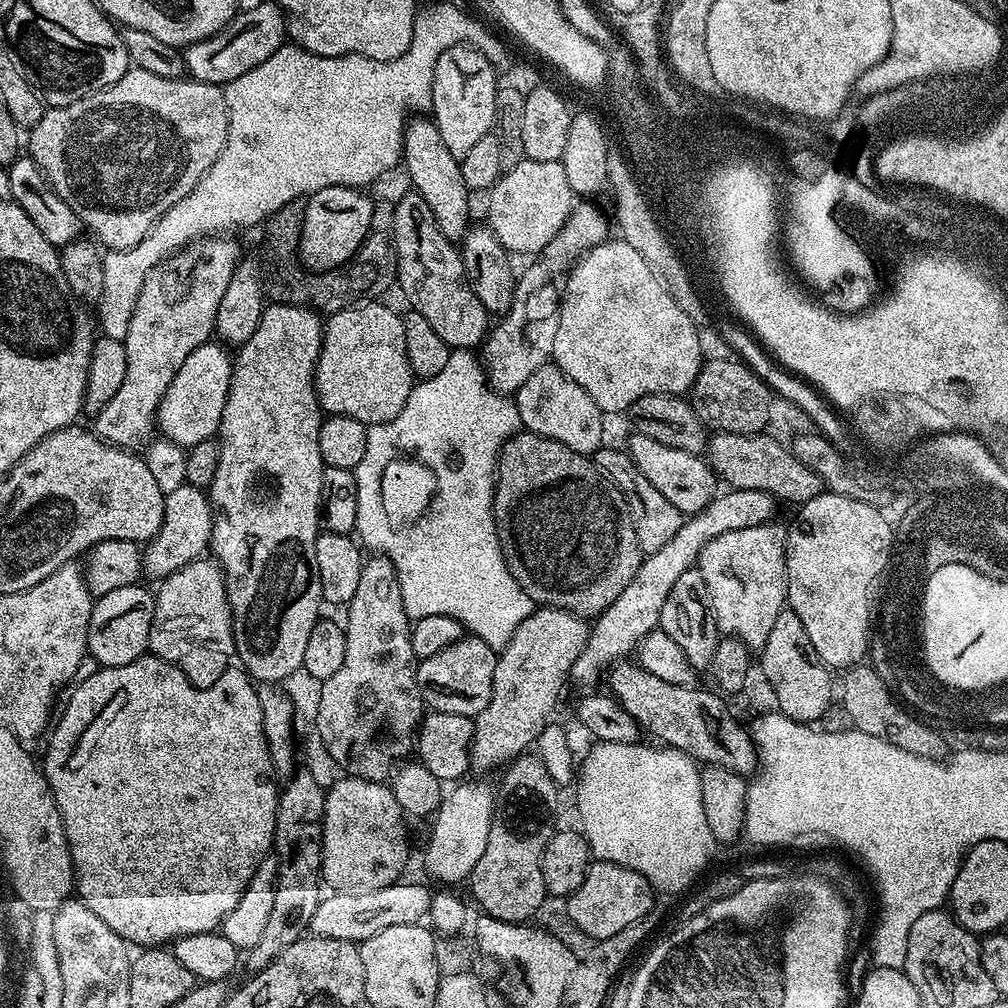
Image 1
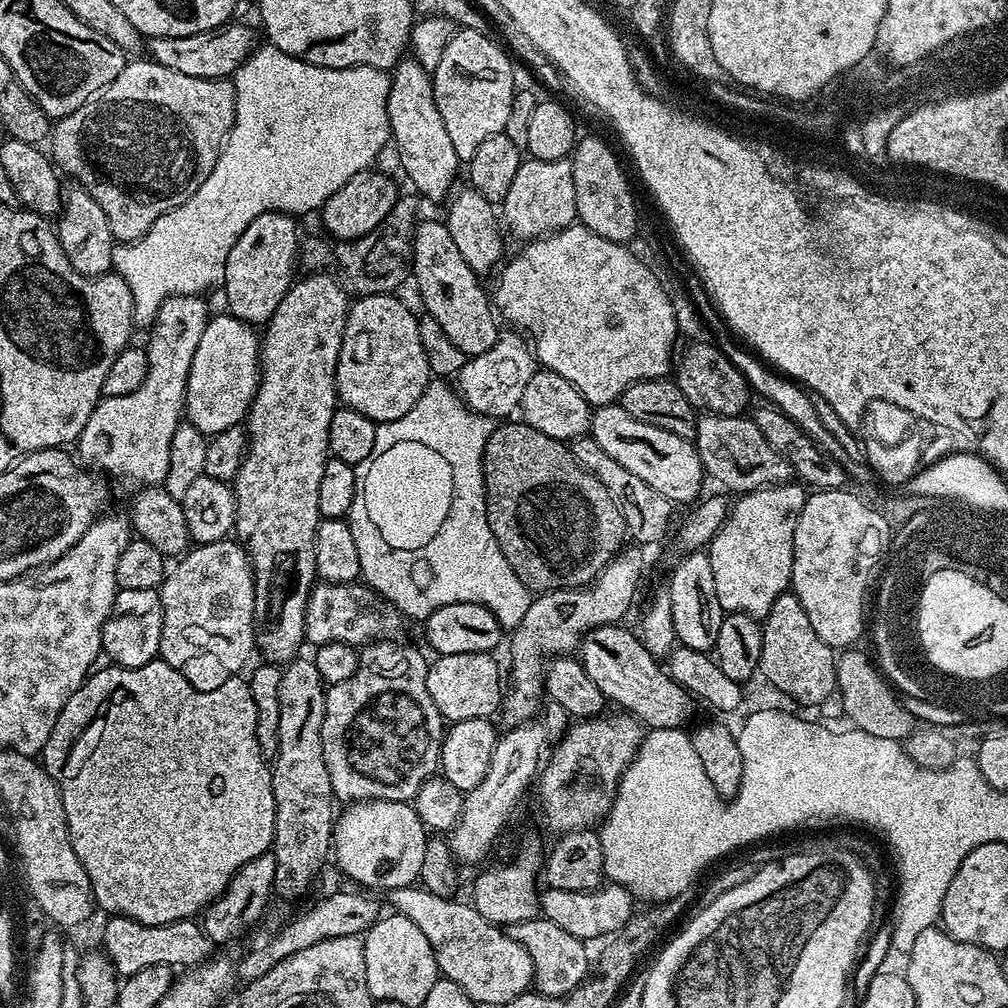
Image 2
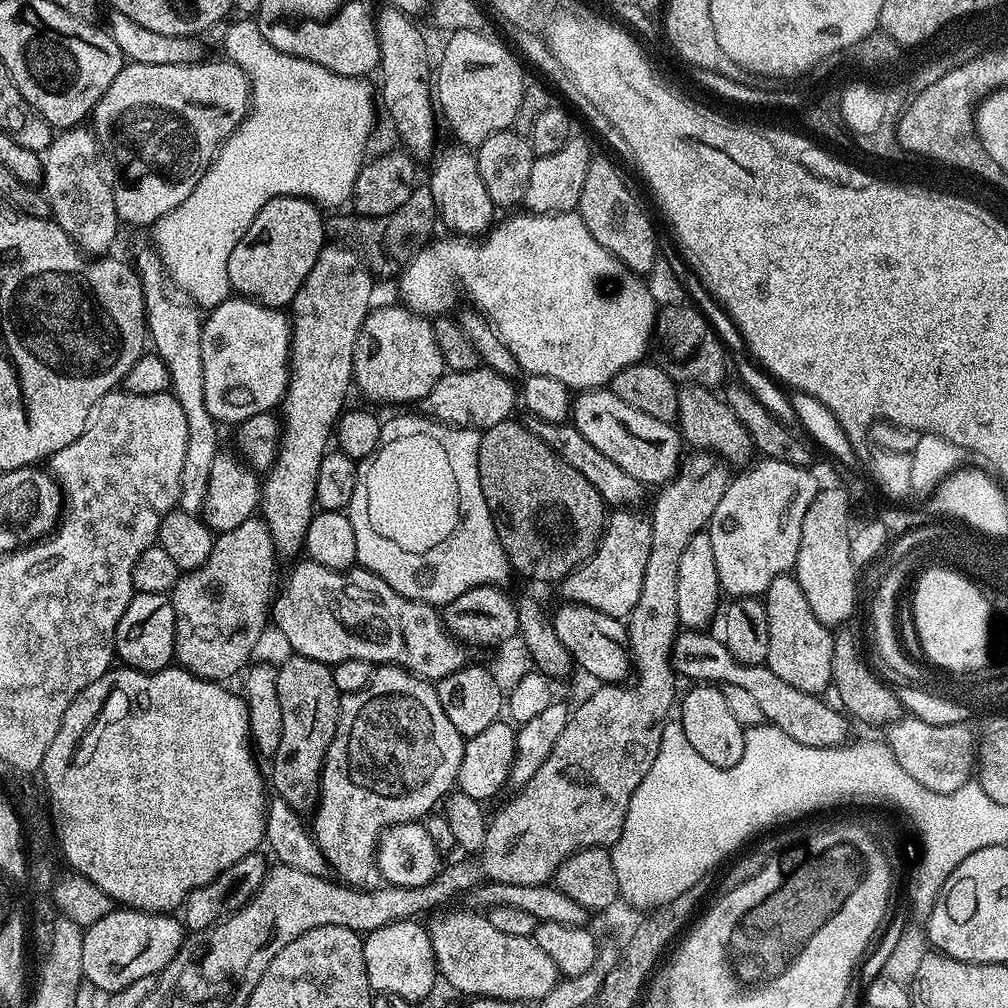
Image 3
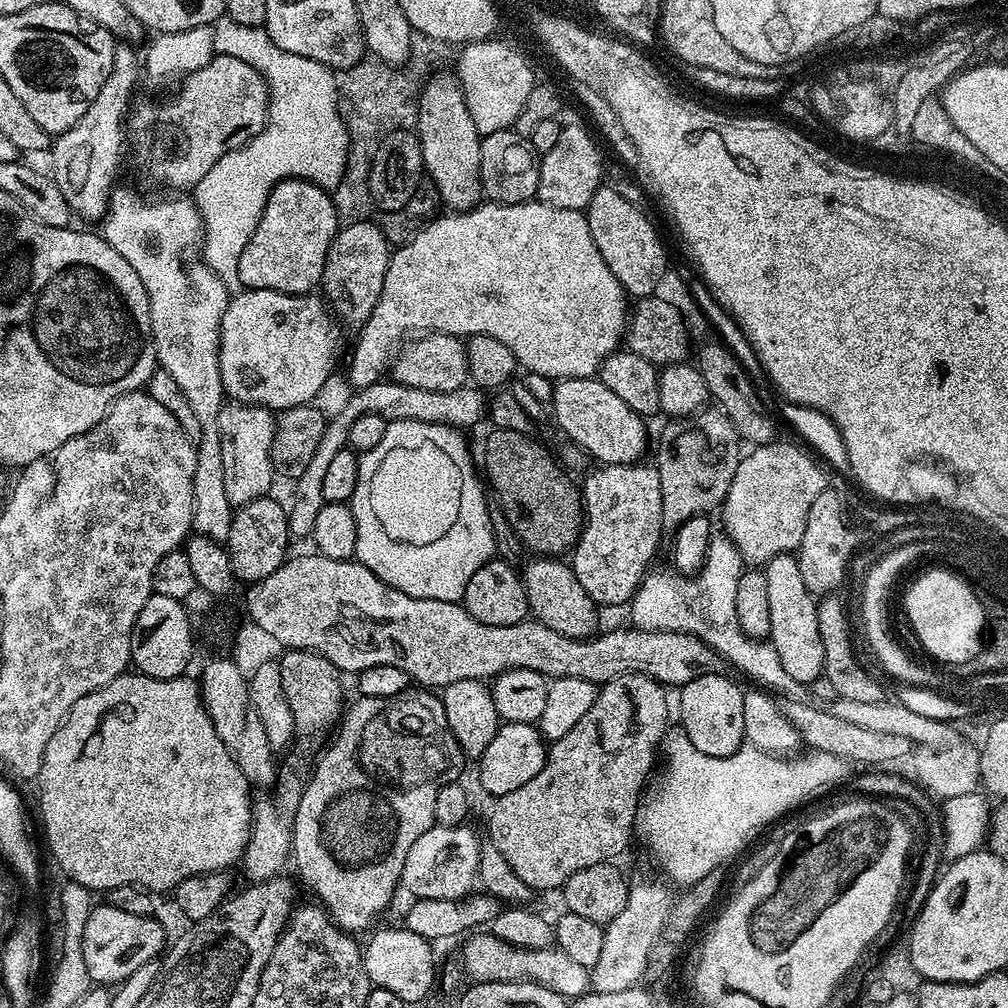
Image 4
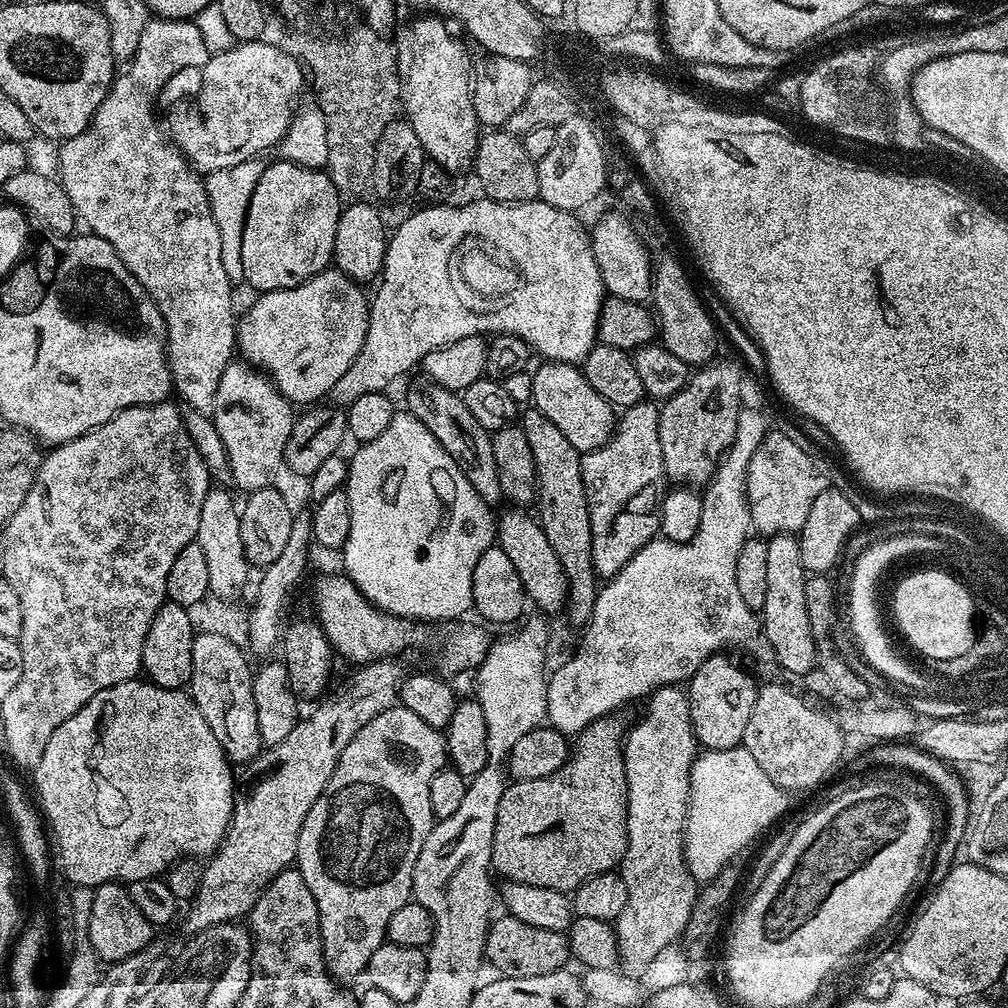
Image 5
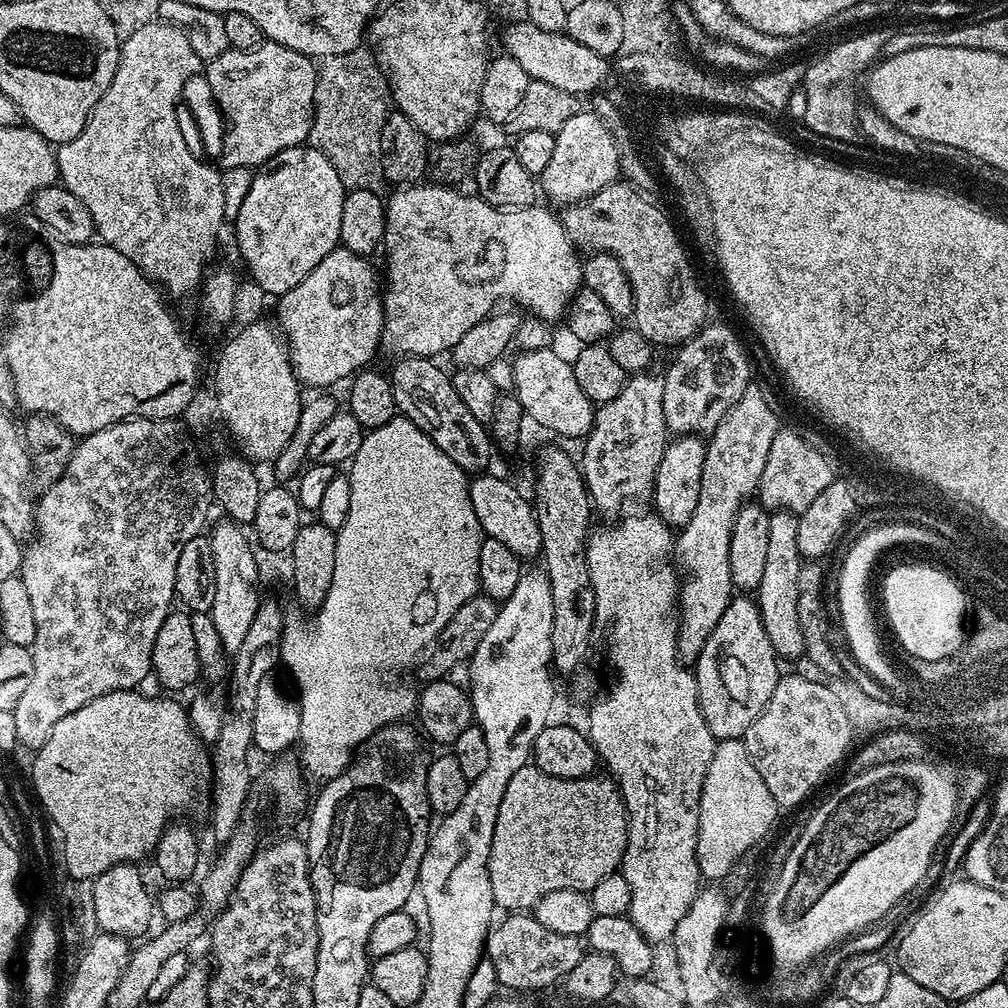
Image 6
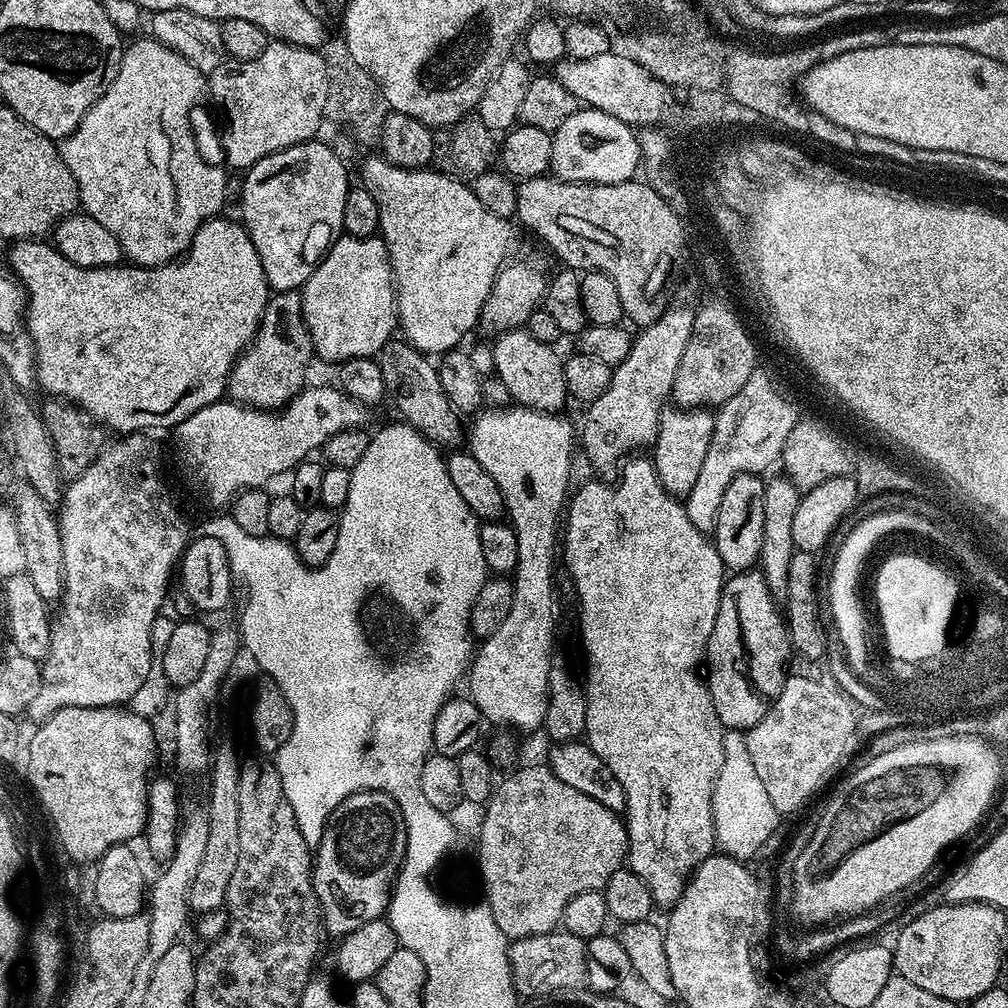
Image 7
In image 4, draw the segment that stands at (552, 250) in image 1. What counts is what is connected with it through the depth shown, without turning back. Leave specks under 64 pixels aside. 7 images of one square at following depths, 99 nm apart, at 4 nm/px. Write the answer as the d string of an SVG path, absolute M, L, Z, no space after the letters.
M391 378L380 380L377 384L371 384L365 388L355 389L353 396L336 412L336 417L329 419L324 426L322 442L318 442L318 450L314 450L314 458L310 458L310 466L302 470L300 477L294 481L296 493L292 496L292 504L287 505L288 510L288 534L289 537L311 537L314 530L314 518L318 518L318 510L322 510L324 499L322 498L322 482L326 475L326 469L334 454L342 450L348 443L348 431L354 426L354 418L369 412L386 418L389 422L394 420L413 420L414 422L426 422L427 424L446 424L450 428L465 430L471 424L476 424L486 412L486 396L481 389L475 386L465 386L449 392L431 392L430 390L418 390L414 386L397 384Z

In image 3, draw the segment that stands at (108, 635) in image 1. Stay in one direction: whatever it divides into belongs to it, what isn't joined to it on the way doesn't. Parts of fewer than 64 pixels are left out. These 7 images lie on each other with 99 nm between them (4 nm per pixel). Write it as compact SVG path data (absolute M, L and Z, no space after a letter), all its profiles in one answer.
M136 592L126 614L116 627L116 656L121 665L140 672L157 672L169 667L176 654L176 615L171 595L162 592Z

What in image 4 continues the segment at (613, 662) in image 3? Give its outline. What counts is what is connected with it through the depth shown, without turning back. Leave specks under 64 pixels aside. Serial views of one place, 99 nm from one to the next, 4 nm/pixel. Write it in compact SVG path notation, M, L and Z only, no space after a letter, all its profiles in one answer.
M536 556L528 565L526 564L523 565L524 570L522 568L522 579L524 588L528 592L531 615L541 624L550 626L550 630L558 630L558 634L566 634L566 638L589 639L597 631L598 606L590 598L590 594L586 594L582 582L578 582L571 563L560 558Z

